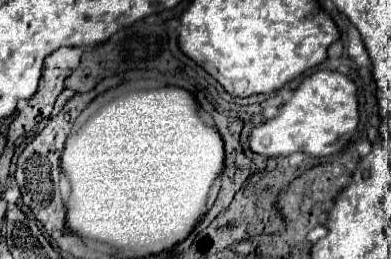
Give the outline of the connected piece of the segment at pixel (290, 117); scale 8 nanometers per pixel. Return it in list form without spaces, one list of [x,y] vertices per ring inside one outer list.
[[[316,71],[294,91],[292,99],[280,107],[280,113],[256,127],[250,135],[250,149],[260,155],[278,157],[304,151],[312,157],[328,157],[344,149],[356,135],[360,121],[356,83],[336,71]]]

